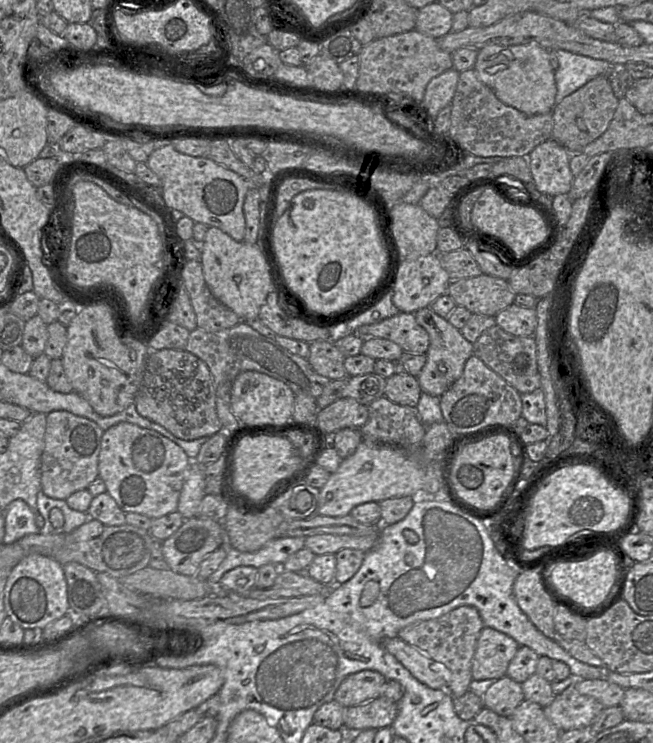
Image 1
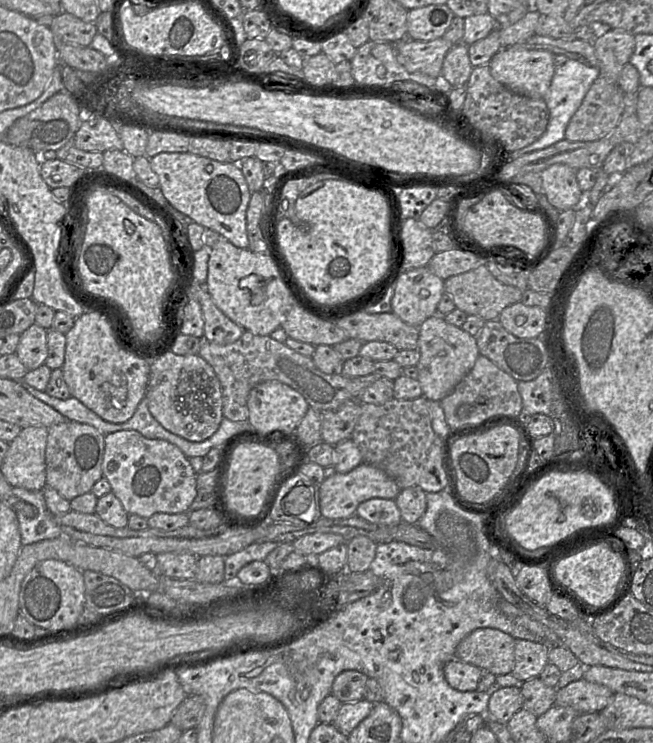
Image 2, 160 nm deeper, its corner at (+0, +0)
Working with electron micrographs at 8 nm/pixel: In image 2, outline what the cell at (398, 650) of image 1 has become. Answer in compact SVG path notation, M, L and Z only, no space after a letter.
M457 658L445 664L444 676L448 684L458 691L484 691L490 695L496 680L496 675L491 672Z

